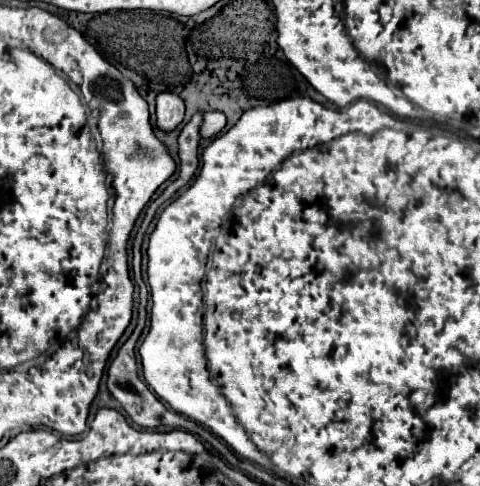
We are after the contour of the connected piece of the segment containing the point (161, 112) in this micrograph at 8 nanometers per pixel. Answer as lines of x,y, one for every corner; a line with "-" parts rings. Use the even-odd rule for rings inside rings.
160,92
156,98
156,128
172,132
184,120
184,102
174,92

